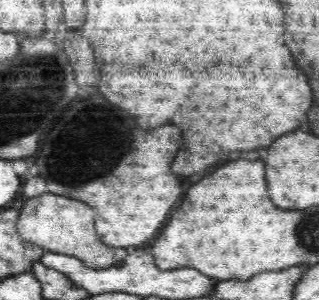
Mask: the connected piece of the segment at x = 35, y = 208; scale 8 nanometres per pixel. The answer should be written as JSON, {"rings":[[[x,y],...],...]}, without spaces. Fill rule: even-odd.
{"rings":[[[45,193],[41,197],[35,197],[35,199],[28,198],[22,201],[19,205],[20,214],[16,223],[17,231],[19,235],[27,242],[35,243],[39,247],[43,247],[47,252],[61,252],[63,255],[73,256],[89,268],[107,268],[110,266],[118,265],[122,259],[125,259],[127,251],[131,249],[121,249],[121,247],[111,247],[110,245],[103,243],[99,239],[97,233],[95,233],[95,226],[92,221],[92,217],[89,217],[89,207],[86,203],[81,201],[73,201],[73,199],[65,199],[61,195],[51,195],[51,193]]]}

